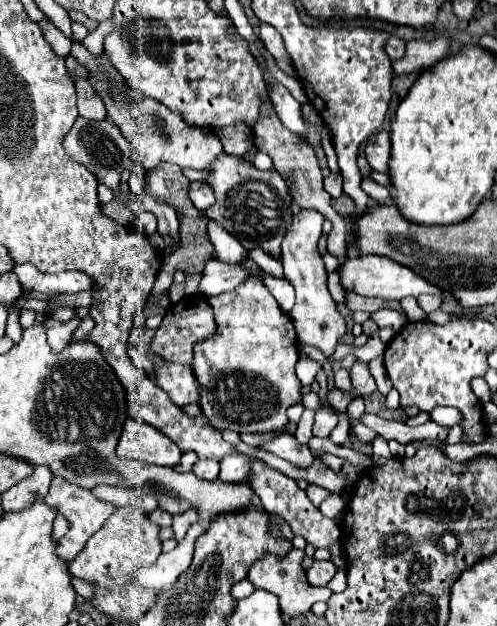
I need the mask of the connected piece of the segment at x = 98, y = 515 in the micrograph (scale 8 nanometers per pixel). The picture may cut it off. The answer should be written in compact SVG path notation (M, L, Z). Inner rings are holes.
M54 476L52 482L50 482L50 490L44 498L44 502L48 506L52 506L60 516L64 516L68 520L68 532L58 540L56 544L56 554L66 560L66 562L72 562L76 558L76 554L84 548L86 540L96 532L100 530L100 526L108 520L108 516L112 514L112 510L116 506L112 506L110 502L104 502L104 500L98 500L90 490L82 488L82 486L76 486L76 484L70 484L68 480L60 478L60 476Z

